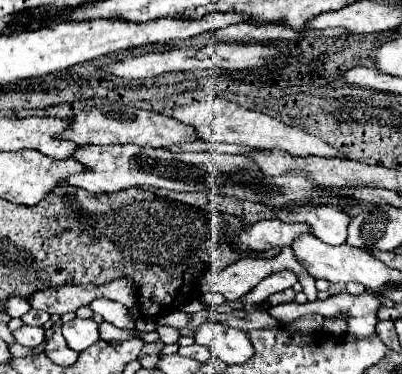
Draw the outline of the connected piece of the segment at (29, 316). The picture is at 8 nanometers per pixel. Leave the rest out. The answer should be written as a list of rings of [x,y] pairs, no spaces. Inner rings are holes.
[[[30,309],[26,315],[22,315],[22,321],[26,323],[26,325],[44,325],[46,321],[50,319],[50,315],[46,315],[46,313],[42,313],[42,311],[36,311],[36,309]]]

